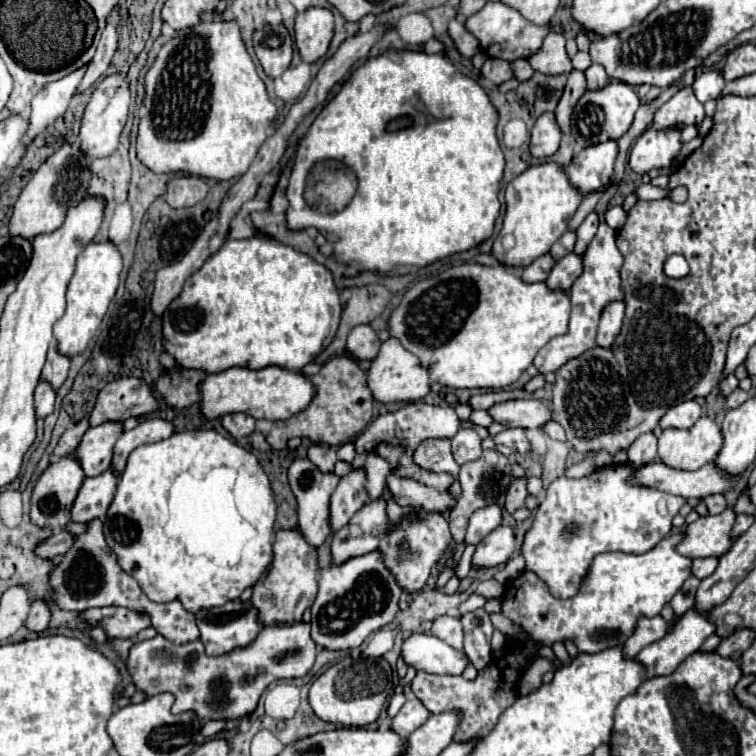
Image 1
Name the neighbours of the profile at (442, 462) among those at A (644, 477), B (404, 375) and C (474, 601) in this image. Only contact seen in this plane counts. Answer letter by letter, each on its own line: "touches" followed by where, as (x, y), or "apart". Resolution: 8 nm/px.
A: apart
B: apart
C: apart

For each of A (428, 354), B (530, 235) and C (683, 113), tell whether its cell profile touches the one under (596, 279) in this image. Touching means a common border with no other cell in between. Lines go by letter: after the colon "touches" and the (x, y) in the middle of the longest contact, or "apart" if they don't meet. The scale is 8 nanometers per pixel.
A: touches (558, 335)
B: apart
C: apart

